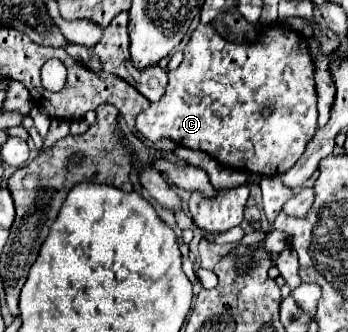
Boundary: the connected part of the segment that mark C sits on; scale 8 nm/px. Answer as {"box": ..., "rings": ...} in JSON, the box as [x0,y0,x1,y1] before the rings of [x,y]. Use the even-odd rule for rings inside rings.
{"box":[136,23,318,177],"rings":[[[272,23],[272,25],[266,25],[268,33],[264,33],[266,37],[258,39],[254,45],[250,43],[244,43],[244,45],[236,45],[236,43],[226,43],[226,39],[222,39],[216,29],[212,25],[198,25],[196,31],[192,33],[192,39],[190,43],[186,45],[184,49],[184,61],[178,65],[178,69],[174,71],[168,71],[168,87],[166,87],[166,93],[160,101],[152,103],[146,111],[142,111],[136,119],[136,129],[148,139],[148,141],[158,141],[162,137],[168,137],[172,139],[174,143],[182,145],[182,147],[188,147],[188,149],[198,149],[198,151],[204,151],[208,153],[210,157],[214,157],[220,165],[224,167],[230,167],[230,169],[240,169],[240,171],[246,171],[246,173],[254,173],[254,175],[260,175],[260,177],[274,177],[274,175],[282,175],[284,171],[288,171],[298,159],[300,155],[304,153],[306,149],[306,143],[314,137],[316,133],[316,119],[318,119],[318,111],[316,111],[316,89],[314,89],[314,67],[312,67],[312,59],[310,59],[310,53],[308,53],[308,43],[302,35],[296,35],[296,31],[290,31],[286,29],[284,31],[284,25],[278,25],[278,23]],[[264,105],[274,105],[274,113],[270,117],[264,117],[262,115],[262,107]]]}

